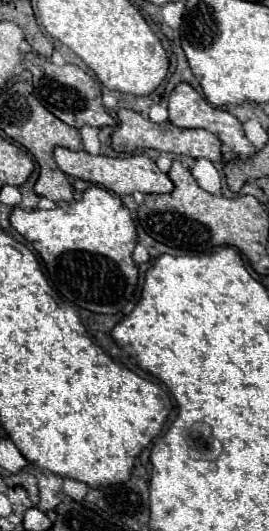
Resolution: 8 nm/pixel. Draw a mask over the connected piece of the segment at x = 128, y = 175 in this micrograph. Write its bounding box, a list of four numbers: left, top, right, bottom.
[54,147,174,195]

